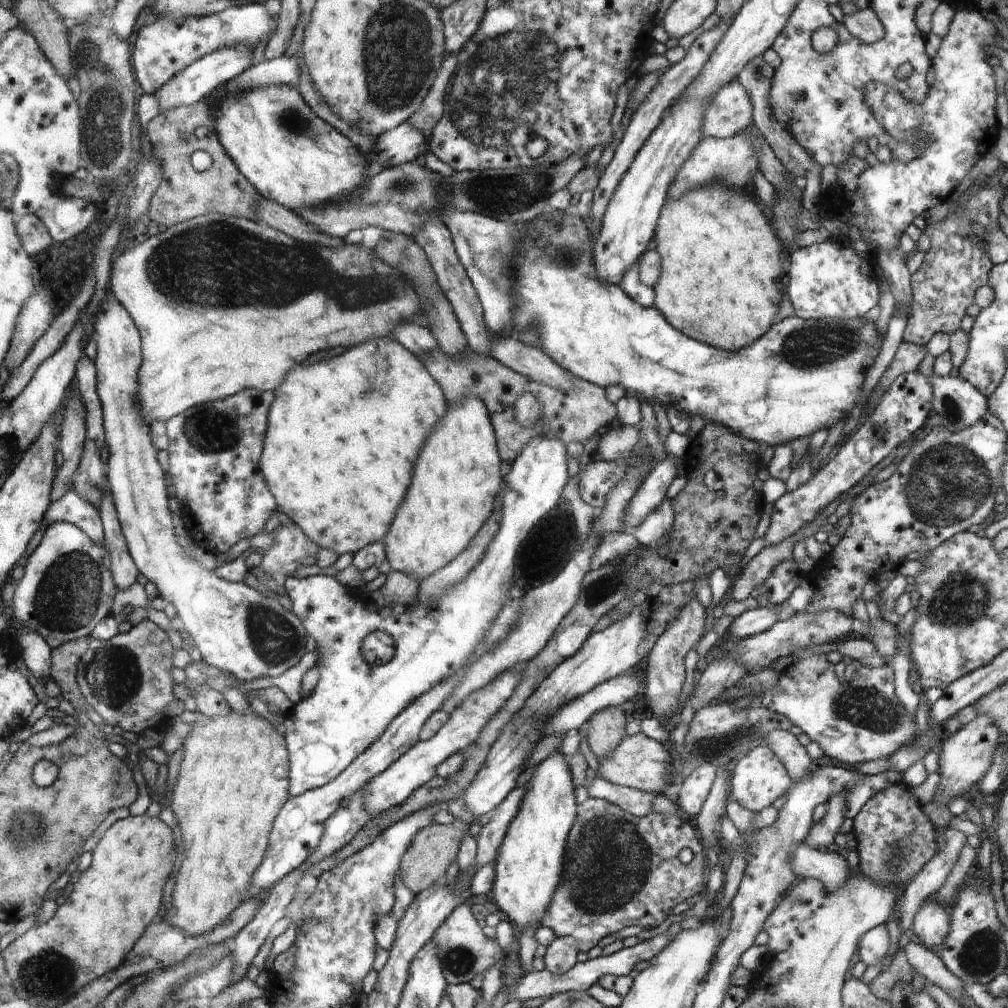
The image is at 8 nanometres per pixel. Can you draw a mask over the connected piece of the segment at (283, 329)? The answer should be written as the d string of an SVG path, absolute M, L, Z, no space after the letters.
M210 213L176 224L176 226L169 227L160 236L149 237L143 243L132 245L130 250L123 252L116 260L112 269L109 287L131 312L131 317L139 325L140 332L143 333L144 366L141 368L141 408L145 422L150 425L158 420L168 423L192 407L198 407L210 401L226 400L248 388L260 388L260 390L272 392L284 380L286 372L294 364L302 362L306 356L310 356L318 350L332 348L332 344L334 346L354 346L354 344L366 342L370 338L394 339L392 330L400 322L414 322L418 326L429 328L428 322L424 318L424 312L422 312L418 292L414 290L412 282L408 282L409 269L405 274L398 272L394 266L382 262L377 254L374 256L374 252L366 250L362 244L348 244L346 240L340 241L338 248L326 248L322 244L304 244L304 242L292 240L292 236L276 232L265 222L238 216Z

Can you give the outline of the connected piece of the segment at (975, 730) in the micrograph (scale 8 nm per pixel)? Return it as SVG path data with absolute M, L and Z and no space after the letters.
M978 716L960 727L955 734L950 734L946 740L944 739L938 761L940 784L938 784L936 796L933 796L934 802L938 802L940 806L948 807L952 798L966 794L968 788L972 788L974 784L984 778L984 774L988 772L988 768L992 764L996 744L998 744L998 736L1000 736L1000 730L994 724L992 716Z

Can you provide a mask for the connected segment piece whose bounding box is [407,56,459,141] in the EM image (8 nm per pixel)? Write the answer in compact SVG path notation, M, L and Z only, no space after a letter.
M448 56L448 60L444 60L443 68L439 71L438 78L432 83L431 90L428 91L422 106L407 120L407 123L416 132L420 132L427 141L431 139L433 128L444 114L449 84L458 63L456 56Z

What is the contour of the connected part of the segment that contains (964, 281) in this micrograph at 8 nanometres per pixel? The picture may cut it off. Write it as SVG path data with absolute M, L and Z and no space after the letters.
M999 183L986 188L982 185L979 191L964 204L952 203L945 220L927 225L926 230L923 230L930 238L930 249L926 252L920 268L911 274L912 300L903 334L906 342L926 346L938 332L948 335L956 332L960 328L960 320L966 316L966 308L974 302L974 294L980 287L988 285L988 272L994 270L995 264L986 254L984 242L978 234L980 230L990 232L999 228L1000 200L1004 199L1007 190Z

